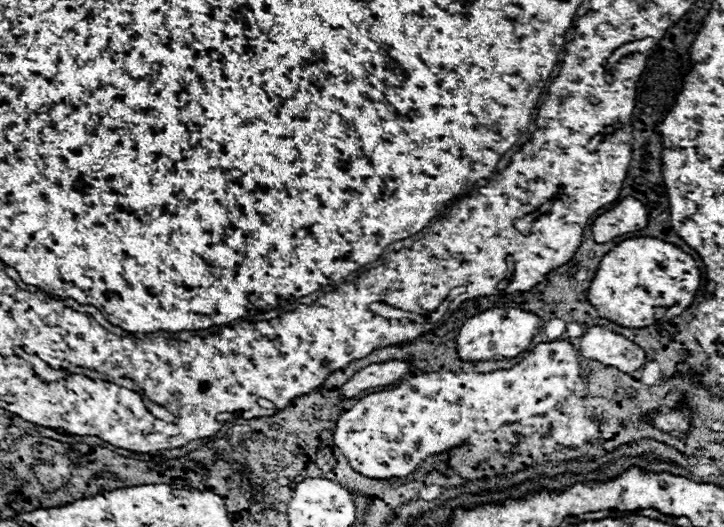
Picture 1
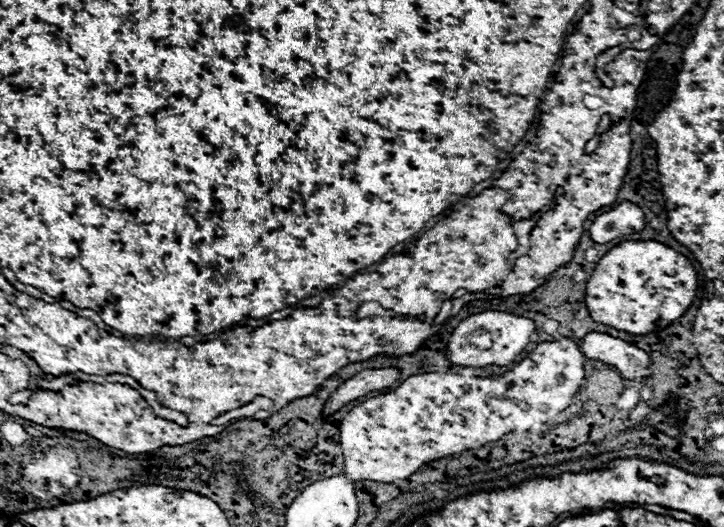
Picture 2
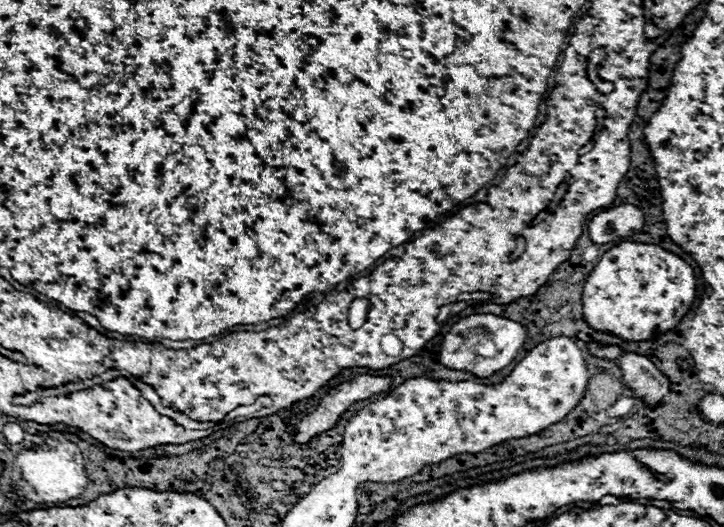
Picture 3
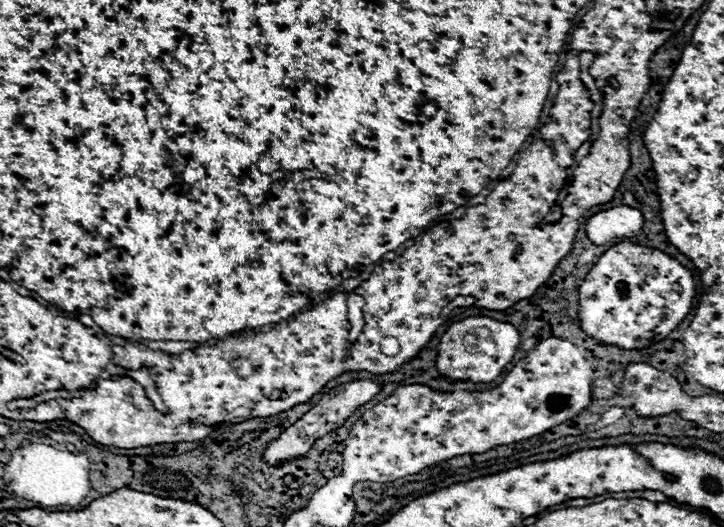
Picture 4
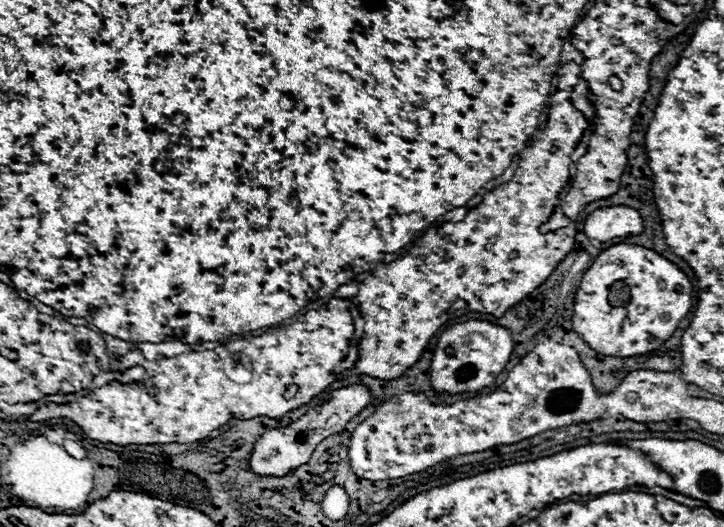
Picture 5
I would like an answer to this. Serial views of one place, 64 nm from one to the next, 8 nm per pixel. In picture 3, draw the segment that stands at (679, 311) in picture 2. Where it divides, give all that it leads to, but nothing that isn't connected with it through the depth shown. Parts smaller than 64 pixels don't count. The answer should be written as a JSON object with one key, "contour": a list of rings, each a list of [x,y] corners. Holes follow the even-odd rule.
{"contour":[[[622,242],[610,248],[582,288],[586,324],[624,342],[644,342],[676,328],[696,298],[694,270],[678,256],[654,244]]]}

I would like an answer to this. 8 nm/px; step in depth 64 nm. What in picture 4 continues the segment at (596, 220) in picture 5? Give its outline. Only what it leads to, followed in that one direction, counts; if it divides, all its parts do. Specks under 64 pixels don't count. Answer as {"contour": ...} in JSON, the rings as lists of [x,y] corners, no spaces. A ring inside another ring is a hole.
{"contour":[[[616,206],[588,218],[586,236],[594,244],[606,244],[612,238],[636,236],[642,230],[642,224],[644,224],[644,216],[640,214],[640,210],[630,206]]]}

